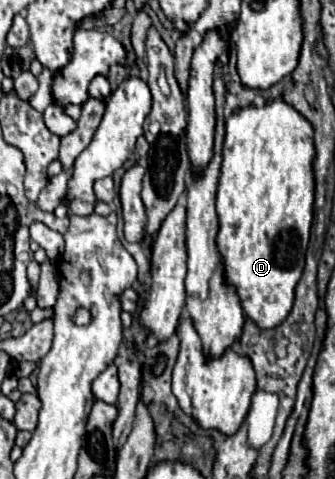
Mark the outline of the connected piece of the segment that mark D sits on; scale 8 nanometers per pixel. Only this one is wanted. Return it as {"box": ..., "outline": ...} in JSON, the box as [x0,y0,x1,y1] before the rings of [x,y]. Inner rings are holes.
{"box":[217,96,315,328],"outline":[[[281,96],[269,100],[263,108],[251,104],[235,110],[227,118],[225,126],[227,134],[223,144],[223,166],[217,188],[217,246],[225,262],[225,280],[237,288],[247,318],[257,322],[261,328],[275,328],[291,312],[293,294],[305,266],[305,250],[309,244],[315,200],[313,126],[309,126],[309,122],[305,122],[305,118],[301,118],[293,106],[281,102]]]}

